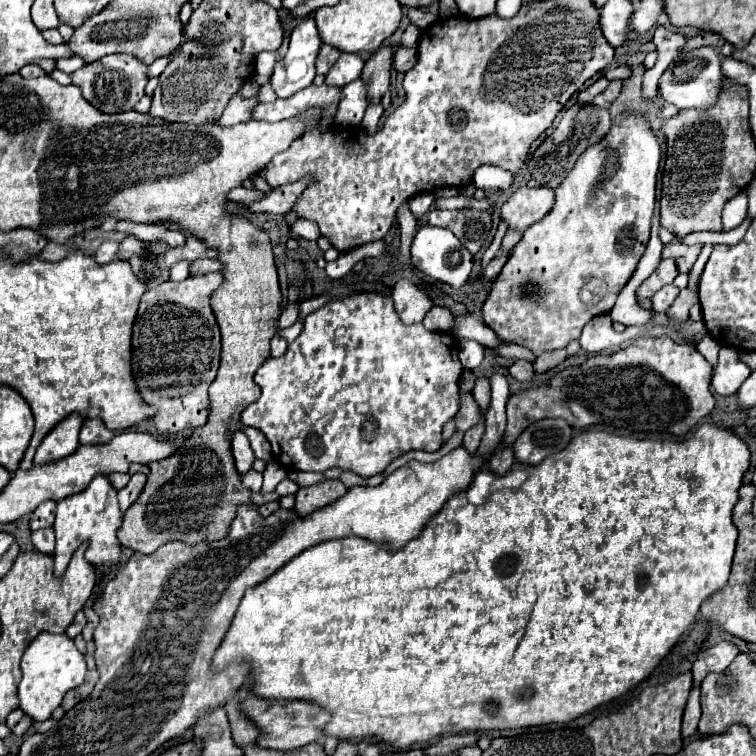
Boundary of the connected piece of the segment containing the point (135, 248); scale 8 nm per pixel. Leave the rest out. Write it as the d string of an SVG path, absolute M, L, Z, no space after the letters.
M126 236L122 242L120 242L120 248L118 248L118 258L120 260L130 260L132 256L144 256L146 252L146 246L142 246L142 240L134 238L134 236Z

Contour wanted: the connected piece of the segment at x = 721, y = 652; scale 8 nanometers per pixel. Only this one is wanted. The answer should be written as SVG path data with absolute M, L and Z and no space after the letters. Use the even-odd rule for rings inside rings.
M718 642L716 646L710 646L704 652L700 652L692 666L694 682L700 684L706 674L726 670L738 652L740 652L738 646L734 646L732 642Z

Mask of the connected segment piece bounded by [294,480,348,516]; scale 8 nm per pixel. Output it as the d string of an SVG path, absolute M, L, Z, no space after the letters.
M326 480L310 488L300 488L296 494L294 510L298 516L308 516L326 504L332 504L336 498L342 498L346 492L348 488L340 480Z

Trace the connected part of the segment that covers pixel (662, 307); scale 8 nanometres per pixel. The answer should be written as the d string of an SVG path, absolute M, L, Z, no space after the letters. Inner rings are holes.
M668 284L668 286L664 286L660 292L656 292L656 296L652 298L652 308L654 308L654 312L666 312L666 310L672 306L672 302L676 300L678 292L680 292L680 290L678 290L674 284Z

